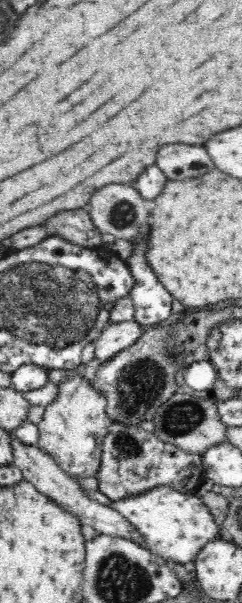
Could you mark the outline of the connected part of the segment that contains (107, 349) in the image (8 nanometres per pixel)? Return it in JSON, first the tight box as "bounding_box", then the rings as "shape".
{"bounding_box":[95,320,143,363],"shape":[[[135,320],[113,323],[95,341],[95,356],[104,363],[119,351],[129,348],[141,338],[143,326]]]}

